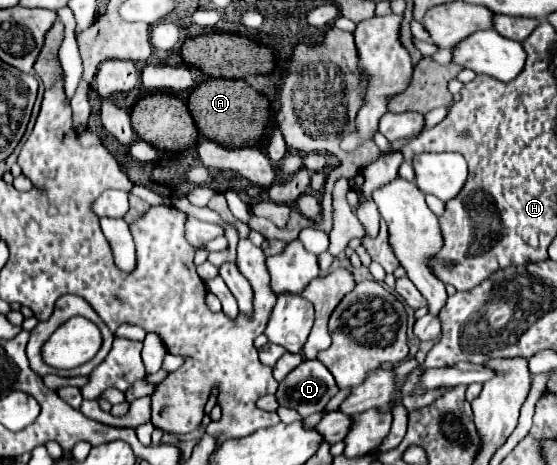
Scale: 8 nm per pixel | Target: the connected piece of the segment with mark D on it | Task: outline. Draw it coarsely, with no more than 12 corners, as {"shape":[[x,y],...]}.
{"shape":[[304,361],[280,381],[278,405],[302,417],[338,393],[320,361]]}

